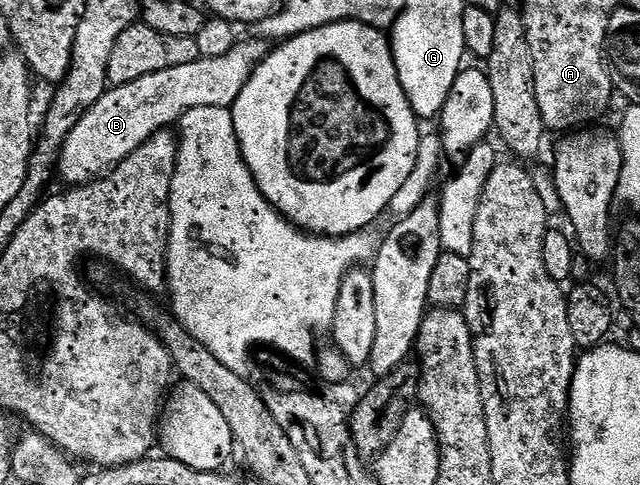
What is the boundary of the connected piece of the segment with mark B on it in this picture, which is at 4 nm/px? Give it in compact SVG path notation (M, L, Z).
M253 37L250 43L241 39L223 57L199 58L189 65L148 74L125 86L112 86L68 135L61 150L58 176L69 187L97 182L141 148L151 136L172 128L191 110L232 108L266 54L266 44L260 38Z

